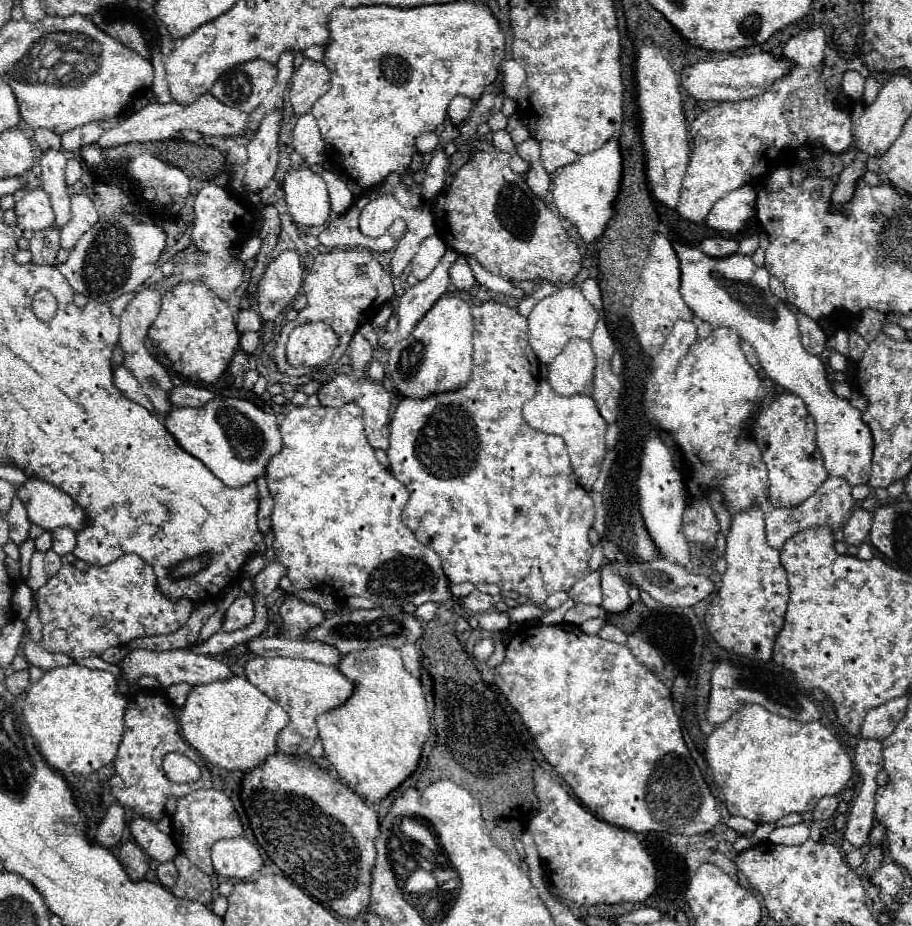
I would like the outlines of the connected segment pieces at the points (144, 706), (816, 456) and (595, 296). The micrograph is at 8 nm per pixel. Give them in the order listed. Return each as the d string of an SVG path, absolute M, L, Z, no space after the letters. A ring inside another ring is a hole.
M162 694L140 696L136 700L132 700L128 706L128 712L124 716L124 722L126 722L126 732L124 732L122 744L118 748L118 754L114 758L116 774L110 778L112 794L124 806L160 806L160 808L164 808L166 798L172 794L170 792L172 782L166 778L166 774L162 770L162 758L168 752L180 752L190 758L196 758L198 752L182 740L178 722L176 722L176 714L174 714L172 706L168 706L168 700ZM138 726L148 726L148 728L146 728L146 732L138 732Z
M780 392L774 396L756 416L752 440L762 452L762 460L770 474L768 500L774 506L798 506L808 496L812 496L818 486L828 478L820 450L816 448L816 438L808 434L806 428L808 406L800 396L792 392Z
M594 278L584 280L584 282L580 284L580 290L584 292L584 296L586 296L592 304L596 304L598 308L602 308L602 302L600 302L600 288L598 288L598 282L596 282Z

